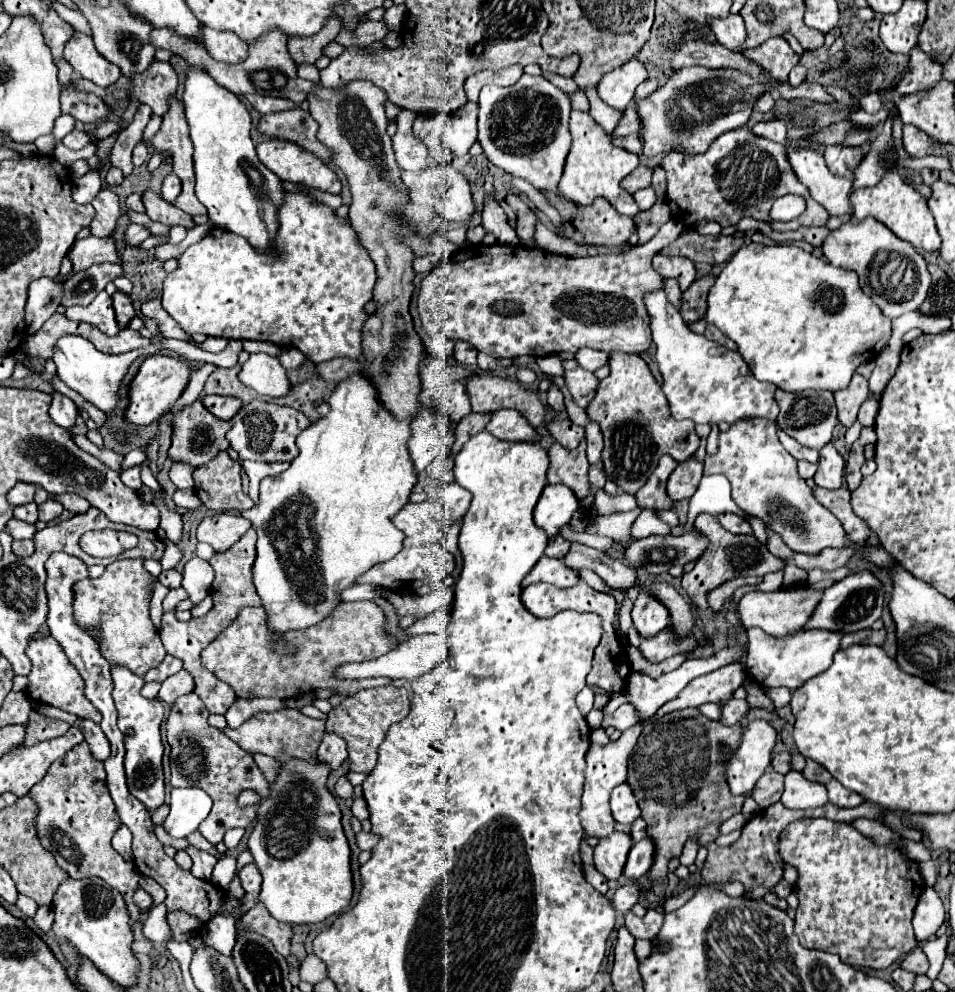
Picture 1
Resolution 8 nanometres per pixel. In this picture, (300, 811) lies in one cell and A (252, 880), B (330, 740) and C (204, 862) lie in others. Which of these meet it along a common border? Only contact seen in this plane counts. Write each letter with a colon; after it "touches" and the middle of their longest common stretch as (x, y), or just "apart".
A: touches (260, 874)
B: touches (322, 764)
C: apart

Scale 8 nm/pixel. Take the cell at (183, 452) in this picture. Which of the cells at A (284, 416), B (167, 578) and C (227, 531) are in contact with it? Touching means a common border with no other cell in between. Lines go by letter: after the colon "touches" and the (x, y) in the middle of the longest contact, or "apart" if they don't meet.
A: touches (226, 433)
B: apart
C: apart

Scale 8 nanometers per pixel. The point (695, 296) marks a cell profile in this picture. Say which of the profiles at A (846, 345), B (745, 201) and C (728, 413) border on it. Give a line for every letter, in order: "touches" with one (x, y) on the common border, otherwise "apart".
A: touches (707, 296)
B: apart
C: touches (682, 317)

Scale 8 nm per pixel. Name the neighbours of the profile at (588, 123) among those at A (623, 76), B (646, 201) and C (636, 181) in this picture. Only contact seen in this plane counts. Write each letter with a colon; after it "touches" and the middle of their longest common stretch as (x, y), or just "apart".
A: apart
B: touches (635, 202)
C: touches (625, 178)

